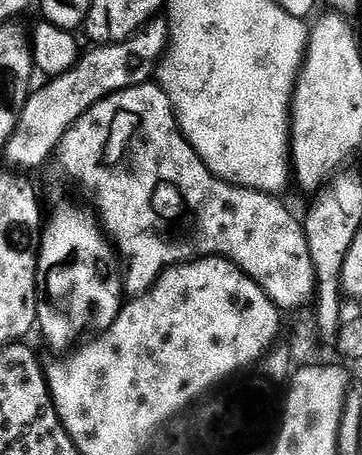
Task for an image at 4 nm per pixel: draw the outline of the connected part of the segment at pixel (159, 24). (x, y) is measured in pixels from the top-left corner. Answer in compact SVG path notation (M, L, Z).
M153 18L136 35L121 44L92 46L81 55L70 71L61 76L51 77L40 89L29 95L20 110L20 118L34 118L48 124L62 124L66 131L89 112L99 100L105 100L115 92L131 88L133 84L143 84L153 75L170 43L170 24L167 19Z

